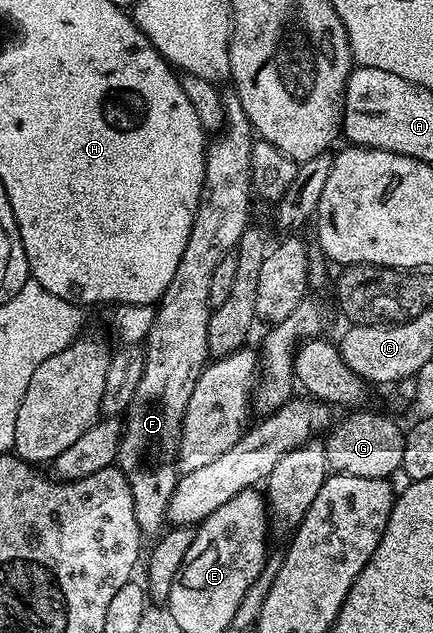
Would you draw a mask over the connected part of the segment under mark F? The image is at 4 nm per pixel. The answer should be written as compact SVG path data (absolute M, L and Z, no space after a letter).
M234 94L224 99L224 127L207 141L204 154L204 189L200 195L200 205L194 218L194 226L190 230L190 238L186 242L186 250L182 250L182 262L178 262L178 270L174 270L174 279L166 286L164 297L155 305L156 317L154 326L150 326L148 339L143 341L145 370L139 379L138 388L130 402L126 415L122 420L120 445L116 451L115 467L130 482L130 494L134 496L134 518L138 518L138 526L145 537L156 538L165 531L170 506L170 494L178 479L176 451L180 445L182 422L186 418L186 406L190 406L190 394L194 394L194 386L209 363L208 354L208 319L212 308L208 305L210 298L210 277L214 275L214 266L226 254L235 249L238 238L250 227L248 215L252 212L252 171L250 170L250 150L254 139L252 123L246 118L246 110L242 110L242 102Z

